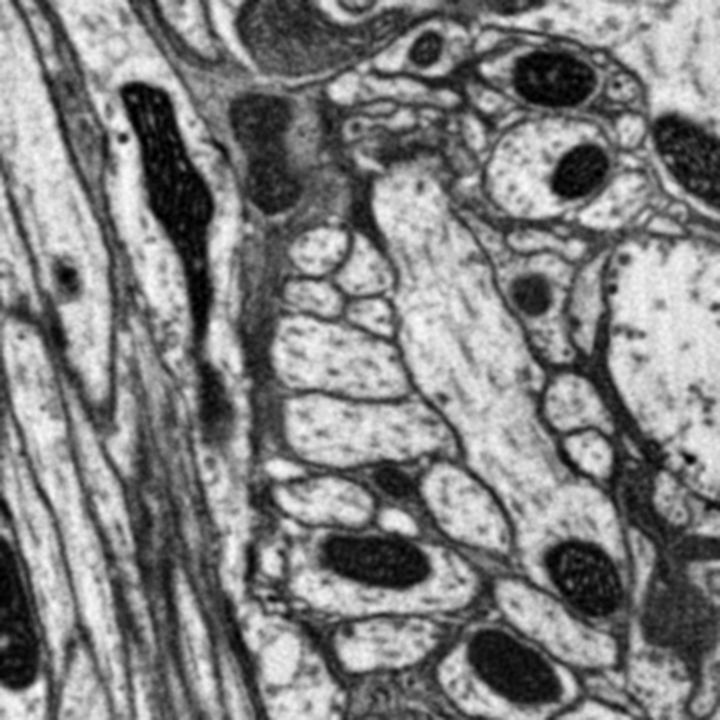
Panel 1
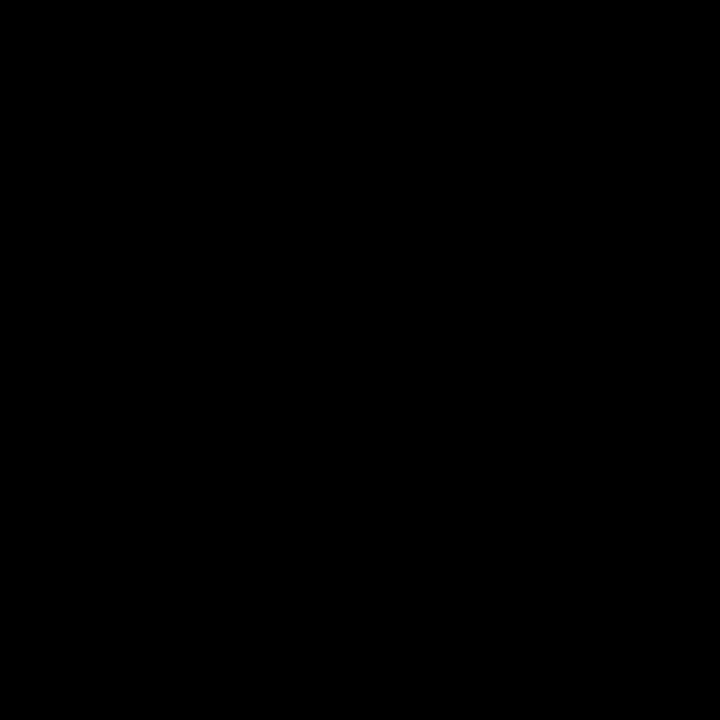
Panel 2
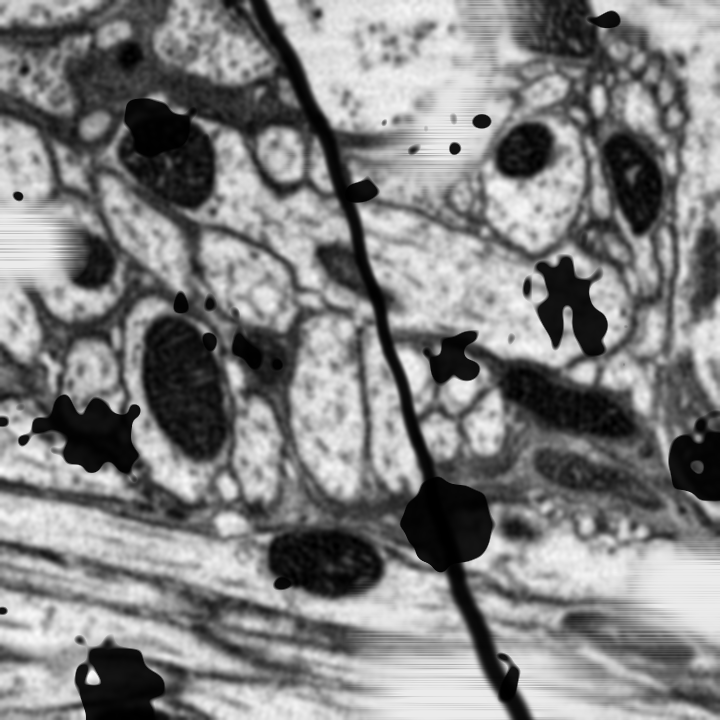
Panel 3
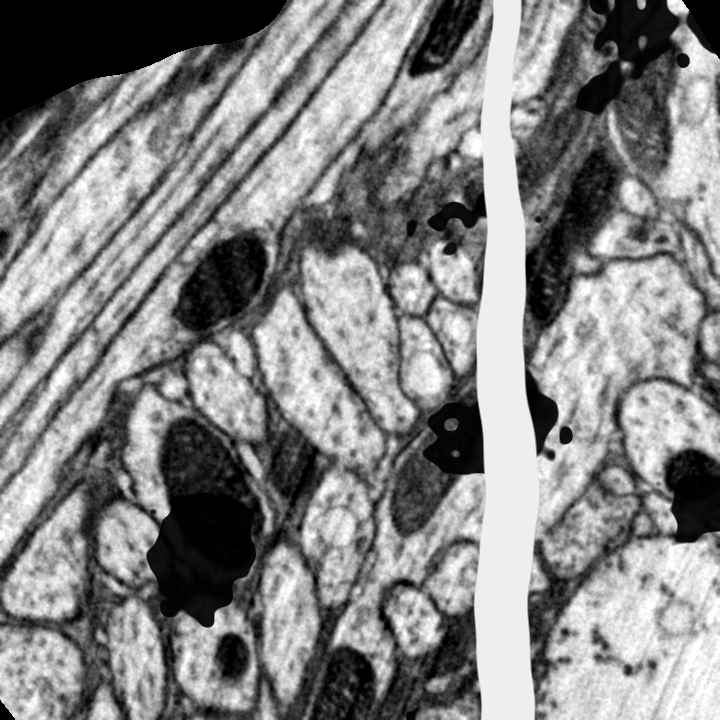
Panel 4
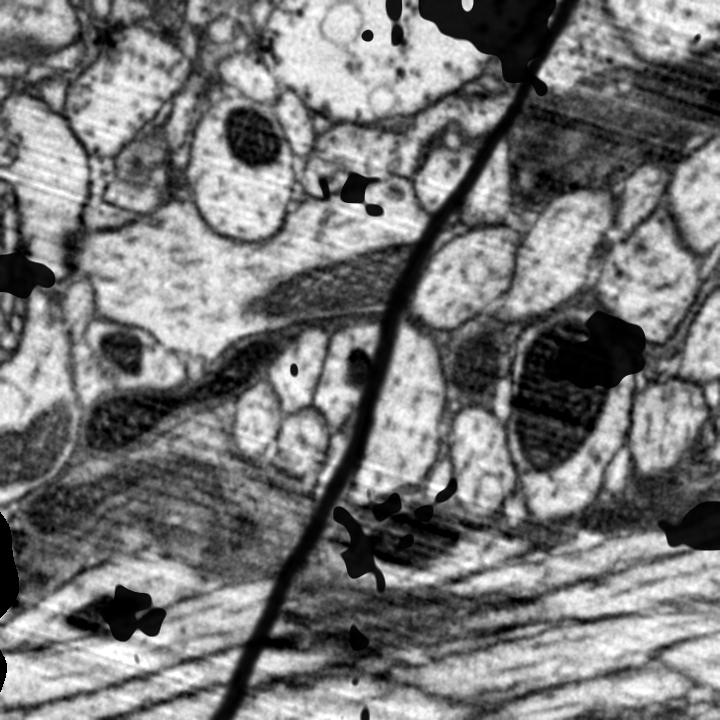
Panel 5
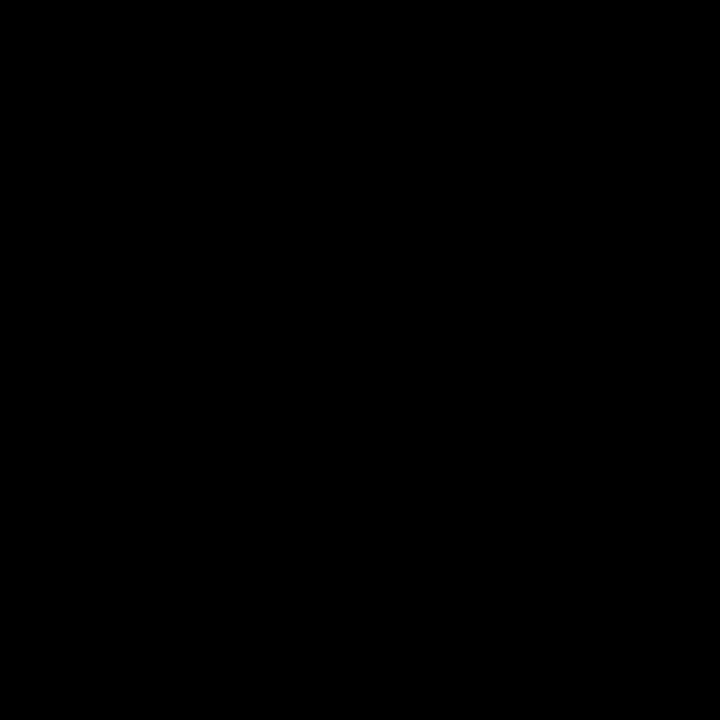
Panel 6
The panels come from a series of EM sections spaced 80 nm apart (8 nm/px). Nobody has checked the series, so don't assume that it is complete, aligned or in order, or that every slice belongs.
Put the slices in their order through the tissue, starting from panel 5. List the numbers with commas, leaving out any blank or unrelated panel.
5, 4, 3, 1

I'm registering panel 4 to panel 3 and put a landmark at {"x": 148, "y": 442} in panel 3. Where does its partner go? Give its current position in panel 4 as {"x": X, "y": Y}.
{"x": 155, "y": 489}

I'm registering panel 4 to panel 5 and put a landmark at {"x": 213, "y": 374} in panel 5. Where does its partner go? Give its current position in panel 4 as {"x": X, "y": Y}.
{"x": 549, "y": 266}

